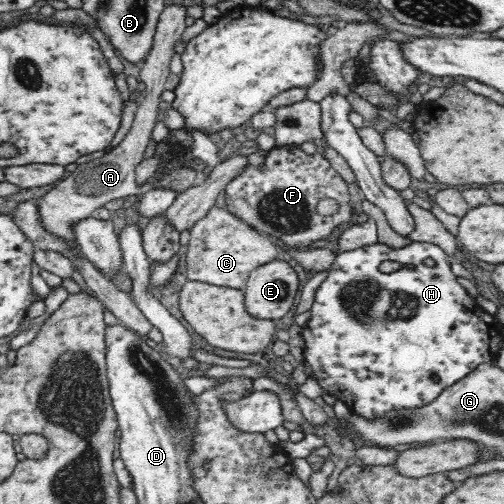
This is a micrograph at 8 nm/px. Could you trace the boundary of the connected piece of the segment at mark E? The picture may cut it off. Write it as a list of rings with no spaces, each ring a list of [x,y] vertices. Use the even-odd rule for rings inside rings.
[[[276,259],[248,277],[245,307],[256,318],[278,320],[288,314],[298,292],[298,276],[289,262]]]

